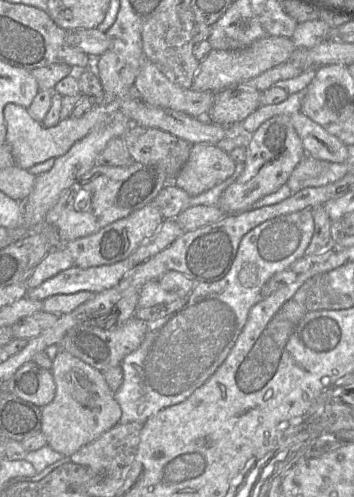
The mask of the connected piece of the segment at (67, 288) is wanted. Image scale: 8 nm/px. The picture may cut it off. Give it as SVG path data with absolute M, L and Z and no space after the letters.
M129 258L114 264L90 268L73 266L45 280L34 289L30 289L27 296L43 301L58 294L73 294L80 291L99 293L116 286L135 266Z

